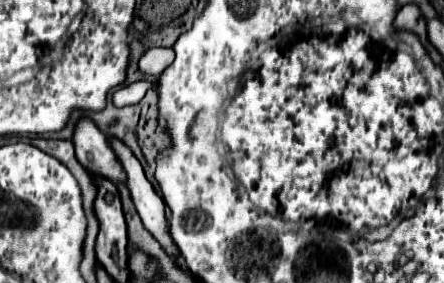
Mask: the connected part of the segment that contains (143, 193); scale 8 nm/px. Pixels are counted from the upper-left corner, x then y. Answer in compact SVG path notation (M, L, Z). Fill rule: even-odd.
M109 137L109 143L117 151L117 157L127 171L127 187L131 191L131 197L133 197L133 203L137 207L141 221L153 233L153 237L165 247L165 251L179 259L179 251L177 251L177 247L175 247L175 243L169 235L163 197L155 193L153 185L147 181L147 177L143 173L141 163L133 157L133 153L121 141L117 141L115 137Z

